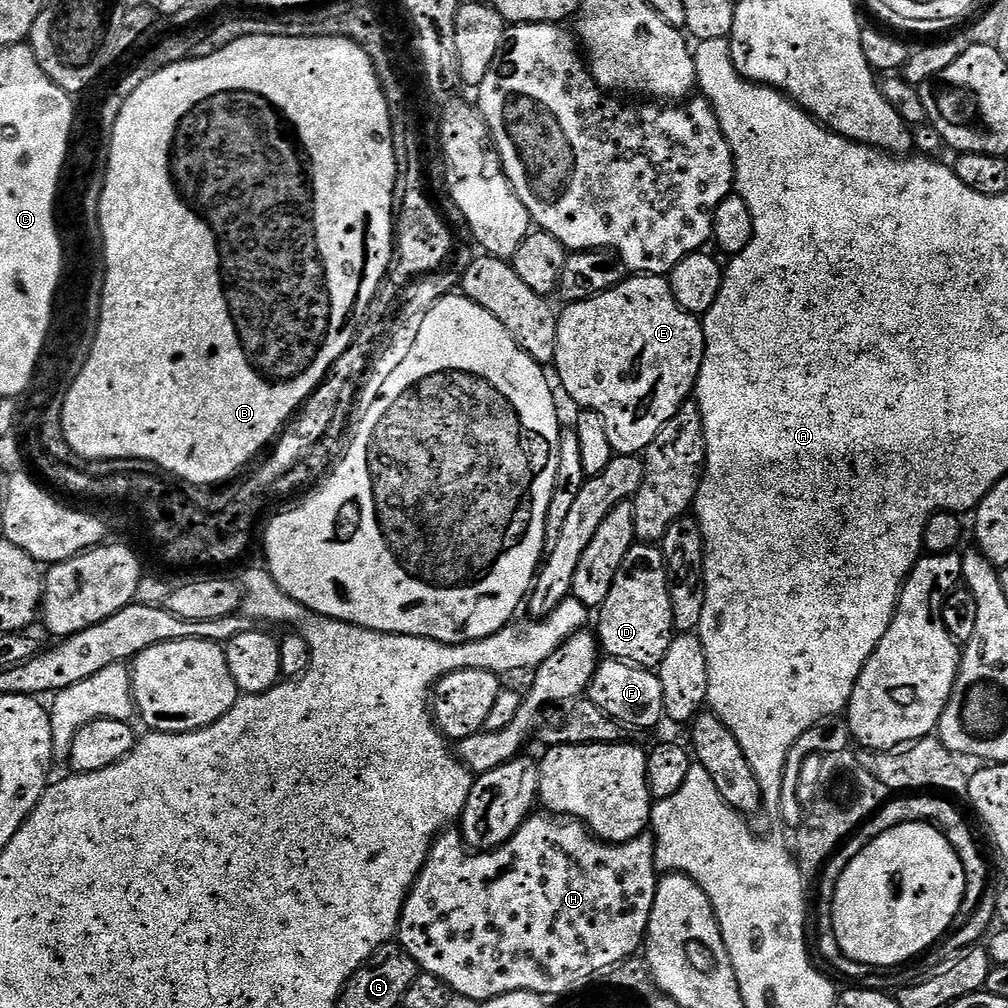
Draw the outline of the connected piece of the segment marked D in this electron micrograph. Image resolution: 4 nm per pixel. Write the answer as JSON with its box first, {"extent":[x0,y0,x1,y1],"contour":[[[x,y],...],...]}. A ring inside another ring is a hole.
{"extent":[594,542,674,669],"contour":[[[636,542],[624,560],[624,567],[618,570],[614,582],[610,586],[610,594],[601,602],[594,627],[594,635],[605,657],[620,660],[624,664],[637,664],[639,668],[659,669],[662,658],[666,658],[666,650],[670,650],[670,642],[674,635],[672,626],[672,607],[670,606],[670,590],[668,574],[664,567],[664,553],[652,542]]]}

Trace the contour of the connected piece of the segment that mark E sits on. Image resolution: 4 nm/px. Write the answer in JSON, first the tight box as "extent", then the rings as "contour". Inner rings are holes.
{"extent":[554,274,704,456],"contour":[[[632,274],[624,279],[618,286],[606,290],[597,296],[591,296],[588,300],[579,300],[577,304],[569,304],[558,316],[558,350],[554,361],[554,369],[560,375],[560,384],[564,387],[564,392],[573,400],[580,404],[581,409],[597,412],[606,426],[606,435],[610,437],[610,446],[613,453],[622,456],[635,456],[642,454],[654,442],[658,430],[678,414],[678,410],[693,395],[696,379],[700,373],[700,367],[704,361],[704,326],[691,312],[682,310],[672,293],[672,287],[668,285],[664,276],[645,276],[643,274]]]}

